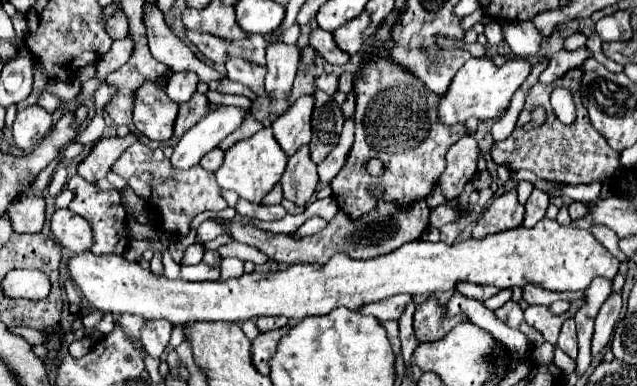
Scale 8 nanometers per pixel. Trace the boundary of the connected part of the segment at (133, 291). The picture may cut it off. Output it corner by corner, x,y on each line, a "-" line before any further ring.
543,218
533,228
517,226
511,230
503,230
497,234
487,234
485,238
467,238
457,244
445,242
409,242
403,244
399,250
391,254
377,256
371,260
351,260
345,254
335,254
325,266
319,264
295,264
283,270
273,272
251,272
231,280
213,280
213,282
185,282
185,280
167,280
157,278
149,270
143,270
137,262
129,262
123,256
107,254
95,256
93,252
79,252
67,260
67,270
75,286
81,290
83,298
101,312
111,314
139,314
143,318
165,318
173,324
187,324
187,322
245,322
257,316
289,316
293,320
303,320
305,316
323,316
335,308
349,308
359,310
363,304
371,304
395,294
411,294
411,296
433,296
437,292
455,290
459,282
473,282
473,284
487,284
497,288
515,288
525,284
535,284
545,290
557,292
585,292
593,278
603,276
613,280
619,272
619,260
611,256
589,230
581,230
577,226
563,226
557,220

